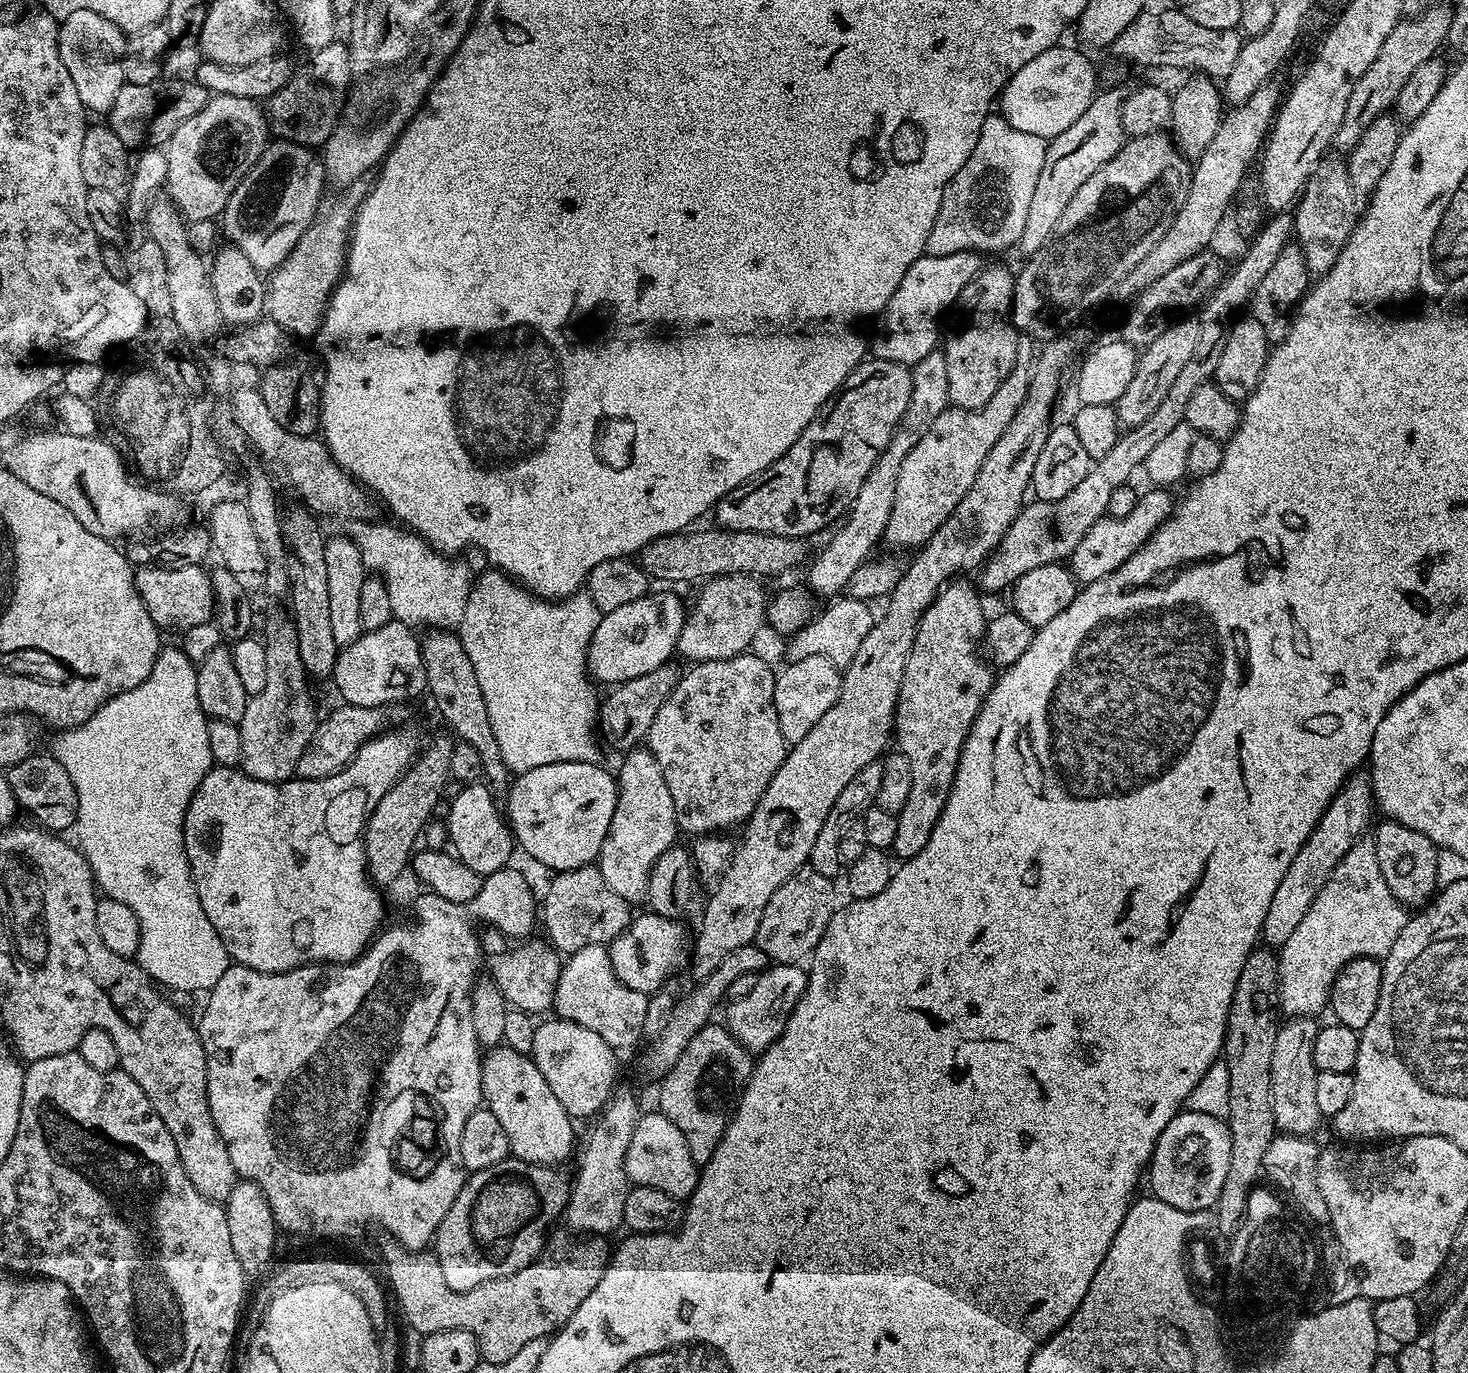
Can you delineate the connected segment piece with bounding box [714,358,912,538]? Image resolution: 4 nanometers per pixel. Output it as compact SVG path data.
M875 358L861 360L859 366L842 382L839 390L826 403L820 405L820 413L818 413L814 420L808 421L806 430L795 433L796 441L794 446L790 446L790 450L786 450L786 454L782 454L782 458L775 460L765 472L758 473L753 480L747 480L742 486L730 490L717 502L714 509L714 517L716 516L717 520L715 523L721 529L730 531L760 531L762 534L793 538L809 538L816 532L825 531L829 527L827 524L833 523L832 525L835 525L851 508L854 498L858 498L858 490L862 490L862 482L866 482L866 474L870 474L874 462L878 462L878 458L884 453L888 443L892 441L892 435L896 433L896 428L900 425L900 420L904 417L904 412L911 402L911 378L912 368L907 363L899 364L898 362L882 361Z

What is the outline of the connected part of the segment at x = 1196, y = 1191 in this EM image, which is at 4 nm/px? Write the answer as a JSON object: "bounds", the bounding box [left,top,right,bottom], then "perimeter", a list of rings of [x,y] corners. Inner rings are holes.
{"bounds":[1150,1110,1233,1212],"perimeter":[[[1187,1110],[1177,1112],[1176,1117],[1166,1126],[1166,1130],[1162,1130],[1156,1148],[1152,1151],[1150,1161],[1151,1195],[1170,1206],[1178,1206],[1178,1210],[1202,1212],[1211,1209],[1222,1193],[1222,1182],[1226,1182],[1226,1170],[1230,1170],[1230,1158],[1233,1151],[1228,1125],[1221,1117]]]}

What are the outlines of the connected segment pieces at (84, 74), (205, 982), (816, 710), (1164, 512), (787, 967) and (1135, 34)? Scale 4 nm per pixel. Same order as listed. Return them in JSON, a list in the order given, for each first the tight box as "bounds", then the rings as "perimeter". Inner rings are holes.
[{"bounds":[58,10,126,114],"perimeter":[[[74,10],[74,14],[63,17],[58,27],[58,54],[62,58],[62,66],[70,74],[74,87],[78,90],[78,98],[82,98],[82,106],[89,113],[107,114],[114,106],[114,98],[124,79],[124,46],[126,34],[110,18],[102,14],[94,14],[94,10]]]},{"bounds":[54,647,230,994],"perimeter":[[[161,647],[158,658],[154,662],[154,670],[142,686],[134,686],[134,690],[126,690],[118,693],[117,696],[107,700],[92,717],[77,724],[71,730],[64,730],[59,733],[56,740],[56,750],[54,757],[66,768],[70,781],[77,791],[77,818],[74,825],[75,839],[78,847],[84,853],[92,868],[92,876],[96,880],[96,887],[107,899],[123,902],[125,906],[130,906],[138,918],[140,927],[140,941],[135,954],[135,961],[140,965],[140,969],[148,975],[161,989],[169,990],[173,988],[176,992],[201,992],[207,994],[226,974],[230,957],[222,938],[218,938],[218,930],[210,926],[210,918],[206,918],[206,910],[202,910],[202,902],[198,902],[198,890],[194,890],[194,878],[190,874],[190,866],[186,858],[186,846],[184,845],[184,819],[190,798],[198,790],[202,778],[206,778],[208,772],[213,771],[214,761],[210,754],[210,734],[208,733],[209,717],[205,716],[202,706],[198,702],[198,682],[196,681],[197,665],[190,659],[183,650],[183,647],[168,648]]]},{"bounds":[774,656,841,746],"perimeter":[[[807,656],[801,660],[791,661],[789,668],[779,669],[774,686],[774,706],[778,716],[778,730],[782,732],[785,745],[791,746],[802,742],[814,722],[834,706],[840,693],[841,669],[835,668],[826,658]]]},{"bounds":[1070,486,1174,585],"perimeter":[[[1156,486],[1153,492],[1143,493],[1139,497],[1134,510],[1122,518],[1105,516],[1090,528],[1078,542],[1070,557],[1070,571],[1081,585],[1092,584],[1106,578],[1111,572],[1117,572],[1134,552],[1140,551],[1144,543],[1152,537],[1153,532],[1171,517],[1174,511],[1174,499],[1171,491]]]},{"bounds":[726,964,808,1052],"perimeter":[[[772,964],[759,973],[754,990],[748,996],[732,1000],[726,1027],[747,1052],[765,1052],[780,1037],[794,1006],[802,998],[808,981],[807,971],[800,964]]]},{"bounds":[1110,7,1245,82],"perimeter":[[[1179,7],[1164,8],[1161,12],[1151,12],[1145,10],[1114,38],[1110,46],[1110,52],[1113,52],[1120,60],[1129,60],[1132,64],[1149,64],[1152,68],[1194,68],[1195,73],[1203,74],[1213,81],[1222,82],[1230,74],[1234,67],[1234,62],[1238,59],[1238,54],[1244,48],[1245,37],[1235,28],[1230,30],[1206,30],[1206,26],[1198,26],[1190,19],[1186,13]]]}]

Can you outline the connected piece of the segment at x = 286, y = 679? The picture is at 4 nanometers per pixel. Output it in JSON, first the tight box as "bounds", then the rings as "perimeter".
{"bounds":[238,618,318,784],"perimeter":[[[288,618],[274,621],[264,644],[264,685],[249,695],[246,714],[238,725],[242,738],[239,767],[250,778],[279,784],[296,776],[298,758],[302,758],[302,750],[306,750],[318,723],[308,683],[310,677],[298,654],[296,627]]]}

